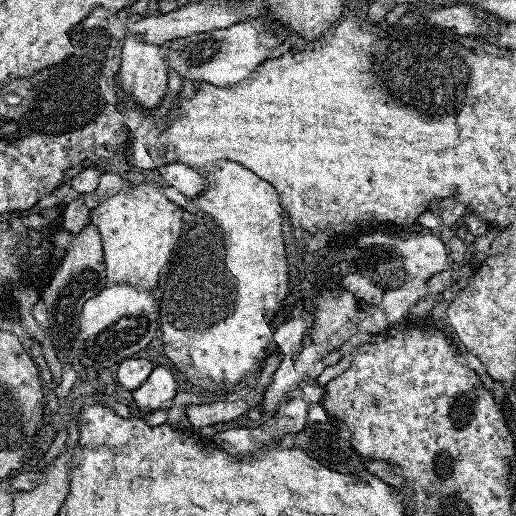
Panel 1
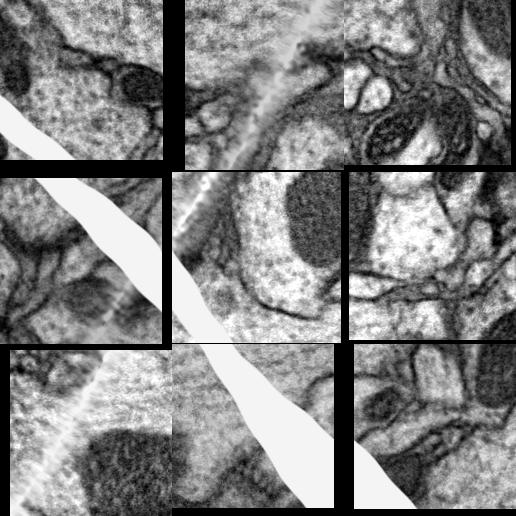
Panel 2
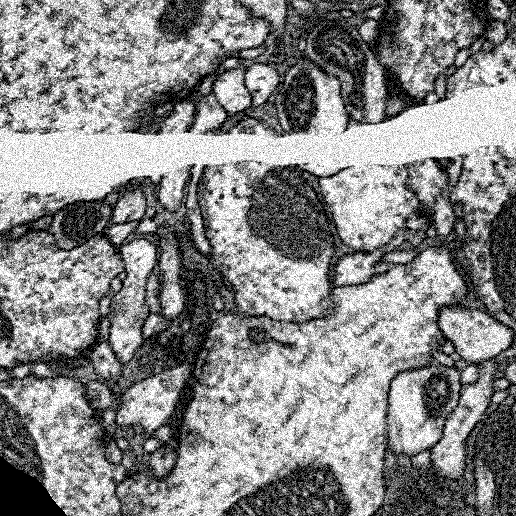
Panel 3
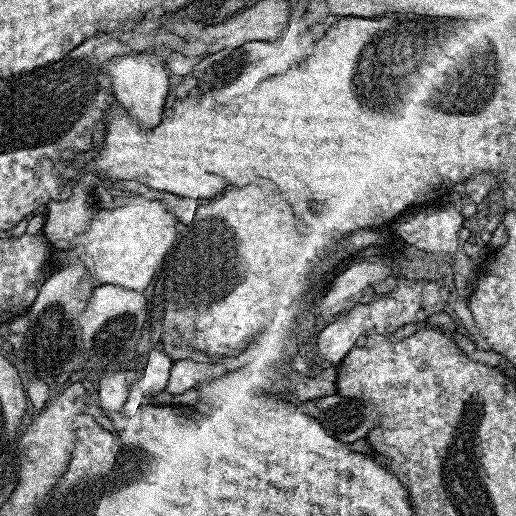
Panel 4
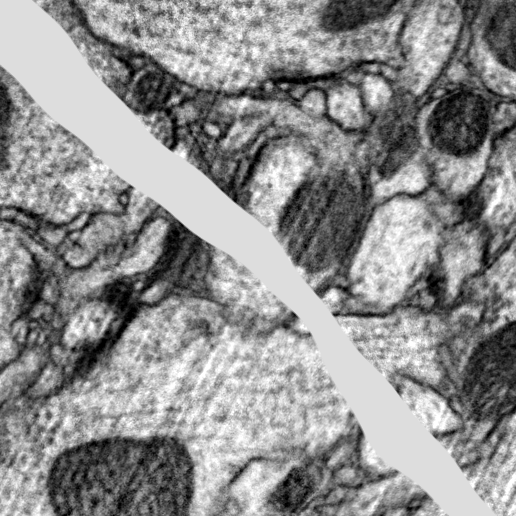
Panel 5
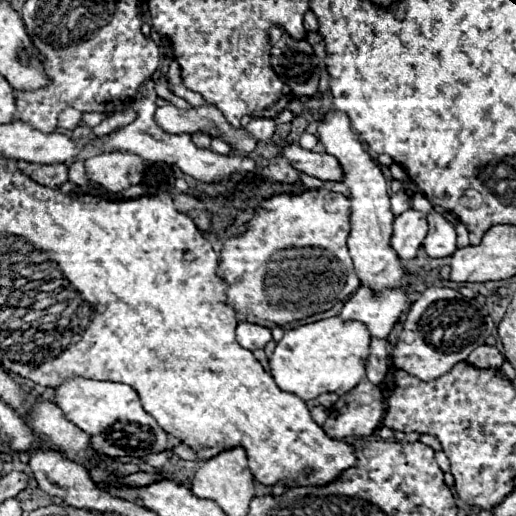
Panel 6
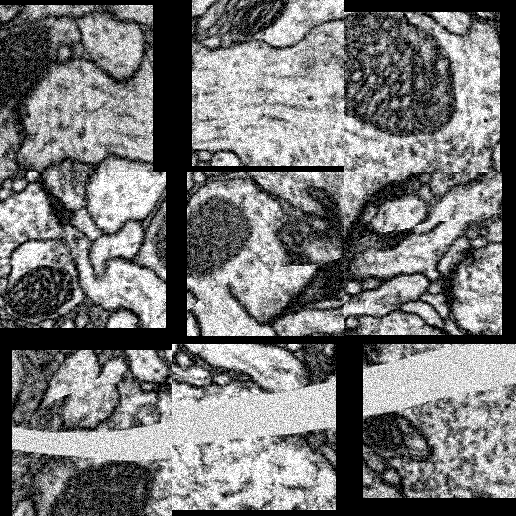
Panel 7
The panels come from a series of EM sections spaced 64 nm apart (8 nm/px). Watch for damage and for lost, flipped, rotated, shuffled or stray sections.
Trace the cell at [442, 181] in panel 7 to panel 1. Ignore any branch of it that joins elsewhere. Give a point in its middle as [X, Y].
[448, 211]

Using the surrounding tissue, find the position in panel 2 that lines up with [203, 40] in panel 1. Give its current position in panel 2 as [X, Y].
[389, 414]

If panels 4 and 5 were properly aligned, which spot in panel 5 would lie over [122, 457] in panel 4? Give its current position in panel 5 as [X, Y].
[350, 13]

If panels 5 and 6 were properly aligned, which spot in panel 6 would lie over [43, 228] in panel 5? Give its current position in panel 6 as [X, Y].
[171, 75]

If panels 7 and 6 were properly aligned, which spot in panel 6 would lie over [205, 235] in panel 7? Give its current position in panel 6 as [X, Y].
[304, 280]

